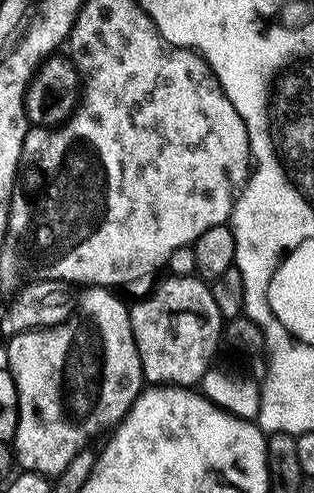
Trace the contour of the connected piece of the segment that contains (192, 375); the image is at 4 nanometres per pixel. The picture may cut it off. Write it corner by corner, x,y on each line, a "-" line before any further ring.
165,277
146,299
141,299
129,307
129,320
135,345
139,349
141,373
144,382
149,385
192,388
200,384
204,374
214,366
213,354
216,353
217,346
222,346
223,343
223,320
219,313
219,305
215,305
212,286
201,277

